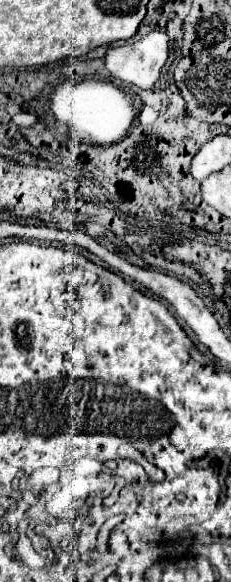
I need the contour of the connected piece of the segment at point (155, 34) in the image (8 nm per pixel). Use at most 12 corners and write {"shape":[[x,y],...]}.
{"shape":[[167,34],[107,48],[105,68],[153,88],[167,62]]}

